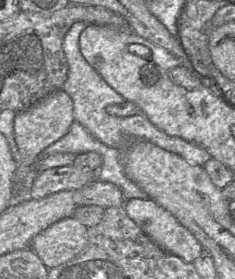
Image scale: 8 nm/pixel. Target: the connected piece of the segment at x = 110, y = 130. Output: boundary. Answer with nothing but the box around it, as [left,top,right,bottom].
[61,22,211,168]

